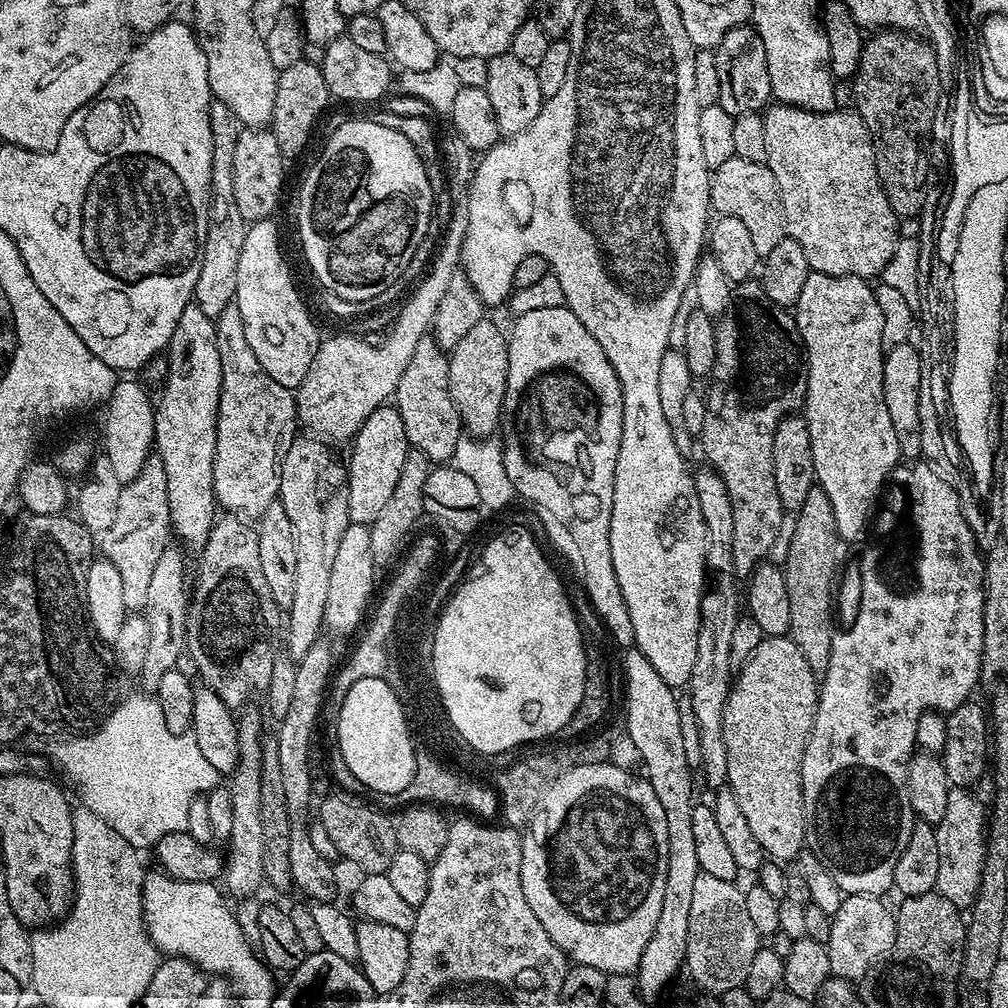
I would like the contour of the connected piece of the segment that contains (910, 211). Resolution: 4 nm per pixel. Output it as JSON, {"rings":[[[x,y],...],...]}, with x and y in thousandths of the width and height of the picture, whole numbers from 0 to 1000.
{"rings":[[[873,30],[857,41],[851,69],[845,76],[847,110],[855,117],[869,150],[869,168],[879,196],[890,215],[912,215],[920,162],[913,139],[921,129],[925,109],[933,103],[933,70],[929,49],[904,32]]]}

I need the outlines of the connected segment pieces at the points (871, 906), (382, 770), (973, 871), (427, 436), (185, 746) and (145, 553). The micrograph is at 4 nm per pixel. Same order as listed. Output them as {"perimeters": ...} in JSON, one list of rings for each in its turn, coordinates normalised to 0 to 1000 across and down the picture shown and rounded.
{"perimeters":[[[[863,887],[838,888],[835,899],[831,899],[829,906],[824,909],[825,918],[820,935],[826,968],[853,974],[877,947],[880,949],[884,945],[888,938],[889,910],[886,902],[881,902],[877,895],[874,890]]],[[[362,672],[348,681],[339,696],[338,708],[334,714],[334,739],[339,744],[339,752],[343,752],[343,760],[347,760],[347,768],[363,780],[366,787],[374,786],[378,792],[393,789],[409,778],[411,772],[414,739],[409,739],[410,727],[407,725],[405,711],[401,709],[401,701],[388,683],[379,673]]],[[[941,781],[938,792],[938,808],[935,808],[935,815],[927,818],[931,831],[931,875],[929,884],[938,891],[947,901],[963,902],[968,889],[972,886],[974,875],[974,859],[976,858],[976,843],[978,840],[978,802],[972,799],[972,794],[958,782]]],[[[428,332],[421,333],[415,339],[411,352],[399,375],[395,375],[391,403],[403,423],[403,435],[408,443],[419,446],[430,461],[440,462],[450,450],[450,442],[458,436],[456,409],[452,406],[450,395],[446,395],[446,371],[444,370],[445,350],[435,344]]],[[[139,687],[124,689],[98,722],[74,732],[53,733],[46,750],[75,781],[82,801],[93,804],[129,839],[146,843],[165,827],[186,822],[188,796],[215,781],[216,767],[204,756],[190,729],[182,726],[174,730],[165,721],[154,689]]],[[[152,450],[145,454],[137,474],[122,481],[113,518],[97,536],[98,547],[99,544],[103,547],[100,548],[102,555],[113,558],[113,563],[117,565],[123,595],[128,605],[142,604],[157,553],[161,551],[161,546],[169,543],[172,532],[169,490],[165,490],[165,466],[158,450]]]]}

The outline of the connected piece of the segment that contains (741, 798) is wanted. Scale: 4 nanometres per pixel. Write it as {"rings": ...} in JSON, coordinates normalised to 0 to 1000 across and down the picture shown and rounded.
{"rings":[[[759,631],[758,636],[748,645],[748,649],[740,658],[733,660],[728,671],[728,678],[725,680],[720,704],[716,712],[716,732],[720,732],[720,764],[722,772],[721,781],[725,782],[728,792],[732,792],[732,801],[735,802],[740,816],[744,818],[744,823],[748,826],[748,831],[752,831],[752,836],[756,838],[759,850],[771,855],[789,854],[793,845],[799,844],[798,836],[798,785],[796,784],[796,752],[802,739],[802,732],[806,728],[806,717],[810,711],[810,695],[812,693],[812,673],[804,665],[800,653],[796,653],[796,645],[792,645],[786,632],[780,631]]]}

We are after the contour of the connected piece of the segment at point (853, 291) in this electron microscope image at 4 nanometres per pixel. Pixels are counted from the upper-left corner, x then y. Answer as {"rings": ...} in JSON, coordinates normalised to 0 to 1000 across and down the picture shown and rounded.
{"rings":[[[805,269],[788,303],[788,313],[802,362],[802,382],[796,412],[800,415],[800,423],[804,423],[809,479],[823,494],[823,502],[827,502],[827,522],[831,522],[834,537],[853,536],[861,524],[865,507],[866,512],[870,507],[883,469],[895,456],[887,422],[883,419],[883,410],[879,408],[875,379],[878,350],[875,341],[875,307],[871,304],[866,283],[860,277]]]}

